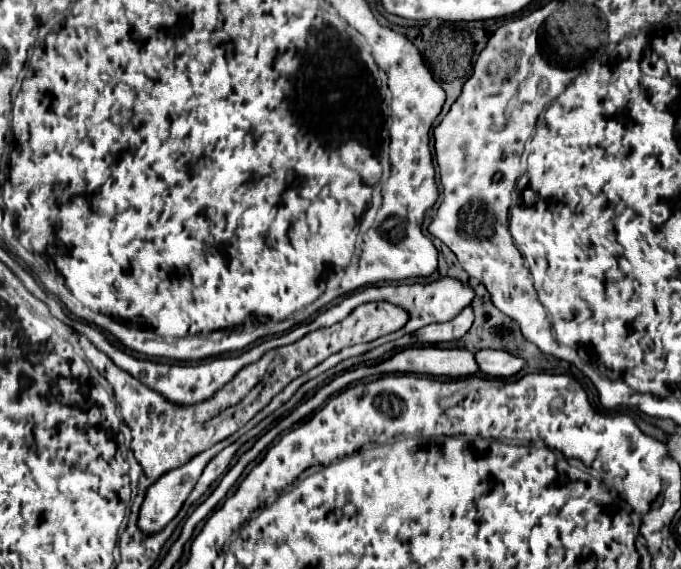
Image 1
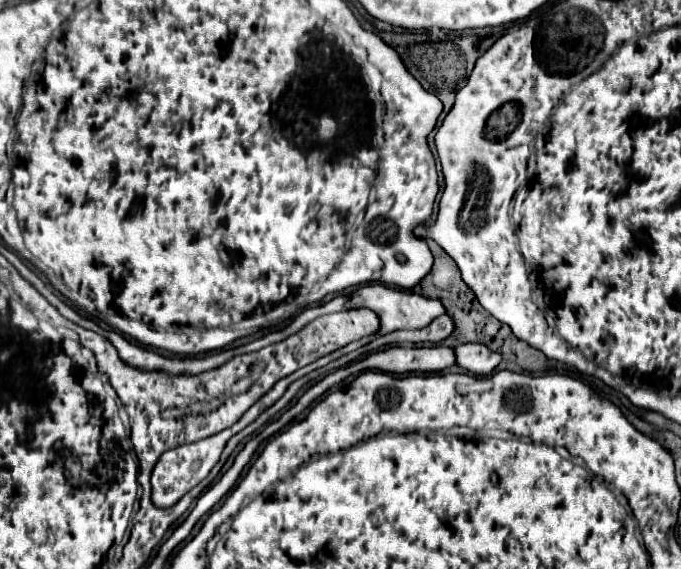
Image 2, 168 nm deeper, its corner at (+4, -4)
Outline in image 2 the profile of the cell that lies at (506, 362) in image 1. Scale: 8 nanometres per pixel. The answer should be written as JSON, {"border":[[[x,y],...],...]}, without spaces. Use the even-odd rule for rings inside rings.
{"border":[[[483,344],[457,346],[455,354],[457,354],[457,364],[461,368],[465,368],[465,370],[469,370],[473,374],[479,374],[479,376],[491,374],[501,362],[501,356],[497,352],[493,352],[493,350],[489,350]]]}

